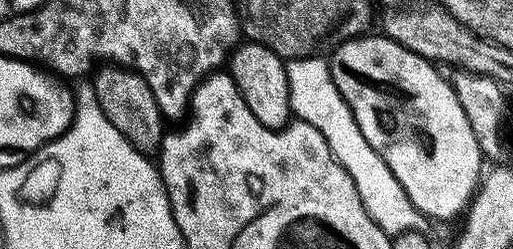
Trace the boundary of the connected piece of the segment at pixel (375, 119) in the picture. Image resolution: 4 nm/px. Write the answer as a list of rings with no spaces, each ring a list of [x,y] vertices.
[[[372,36],[353,38],[344,41],[342,45],[338,47],[340,50],[335,54],[335,62],[332,61],[330,63],[333,80],[337,84],[341,96],[349,104],[349,108],[361,128],[361,136],[365,136],[365,140],[369,140],[369,144],[373,144],[373,152],[377,152],[377,156],[381,156],[381,160],[385,160],[385,164],[389,164],[389,172],[393,172],[393,176],[397,176],[401,188],[405,188],[409,200],[417,207],[424,219],[431,221],[432,218],[435,222],[451,222],[454,218],[462,219],[471,205],[471,199],[475,197],[481,185],[481,179],[484,177],[485,169],[483,170],[483,164],[485,165],[485,157],[481,148],[478,146],[477,138],[473,134],[473,127],[469,122],[469,117],[465,114],[465,109],[461,106],[457,92],[446,77],[443,79],[442,76],[435,71],[438,70],[436,63],[426,62],[421,56],[409,52],[409,48],[397,44],[389,37],[371,37]]]

